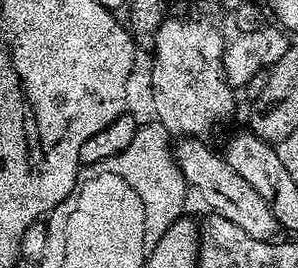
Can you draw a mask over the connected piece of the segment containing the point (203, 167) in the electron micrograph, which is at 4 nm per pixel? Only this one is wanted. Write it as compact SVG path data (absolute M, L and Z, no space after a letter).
M179 138L173 144L173 157L186 178L187 188L193 194L195 191L213 214L228 217L228 221L244 229L248 237L273 240L277 236L274 234L279 234L280 226L276 217L272 217L272 209L268 209L268 201L264 201L264 197L260 197L260 193L256 193L256 189L252 189L252 185L248 185L248 181L244 181L221 154L214 155L204 144L199 138Z

